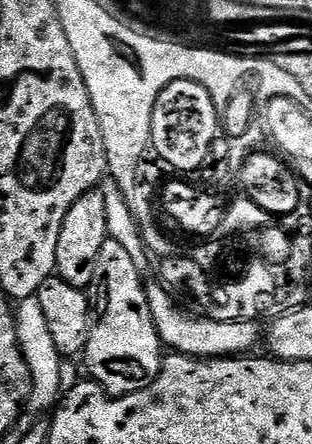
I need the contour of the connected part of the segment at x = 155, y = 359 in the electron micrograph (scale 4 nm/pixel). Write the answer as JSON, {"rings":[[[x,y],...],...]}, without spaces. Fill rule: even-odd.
{"rings":[[[112,239],[106,241],[102,250],[98,250],[98,266],[94,269],[92,284],[87,288],[88,303],[92,306],[92,325],[88,331],[88,341],[82,353],[82,360],[88,363],[87,375],[113,397],[129,396],[131,392],[142,390],[158,378],[162,363],[162,345],[160,335],[154,326],[150,314],[150,304],[146,298],[145,277],[134,266],[129,251]]]}

